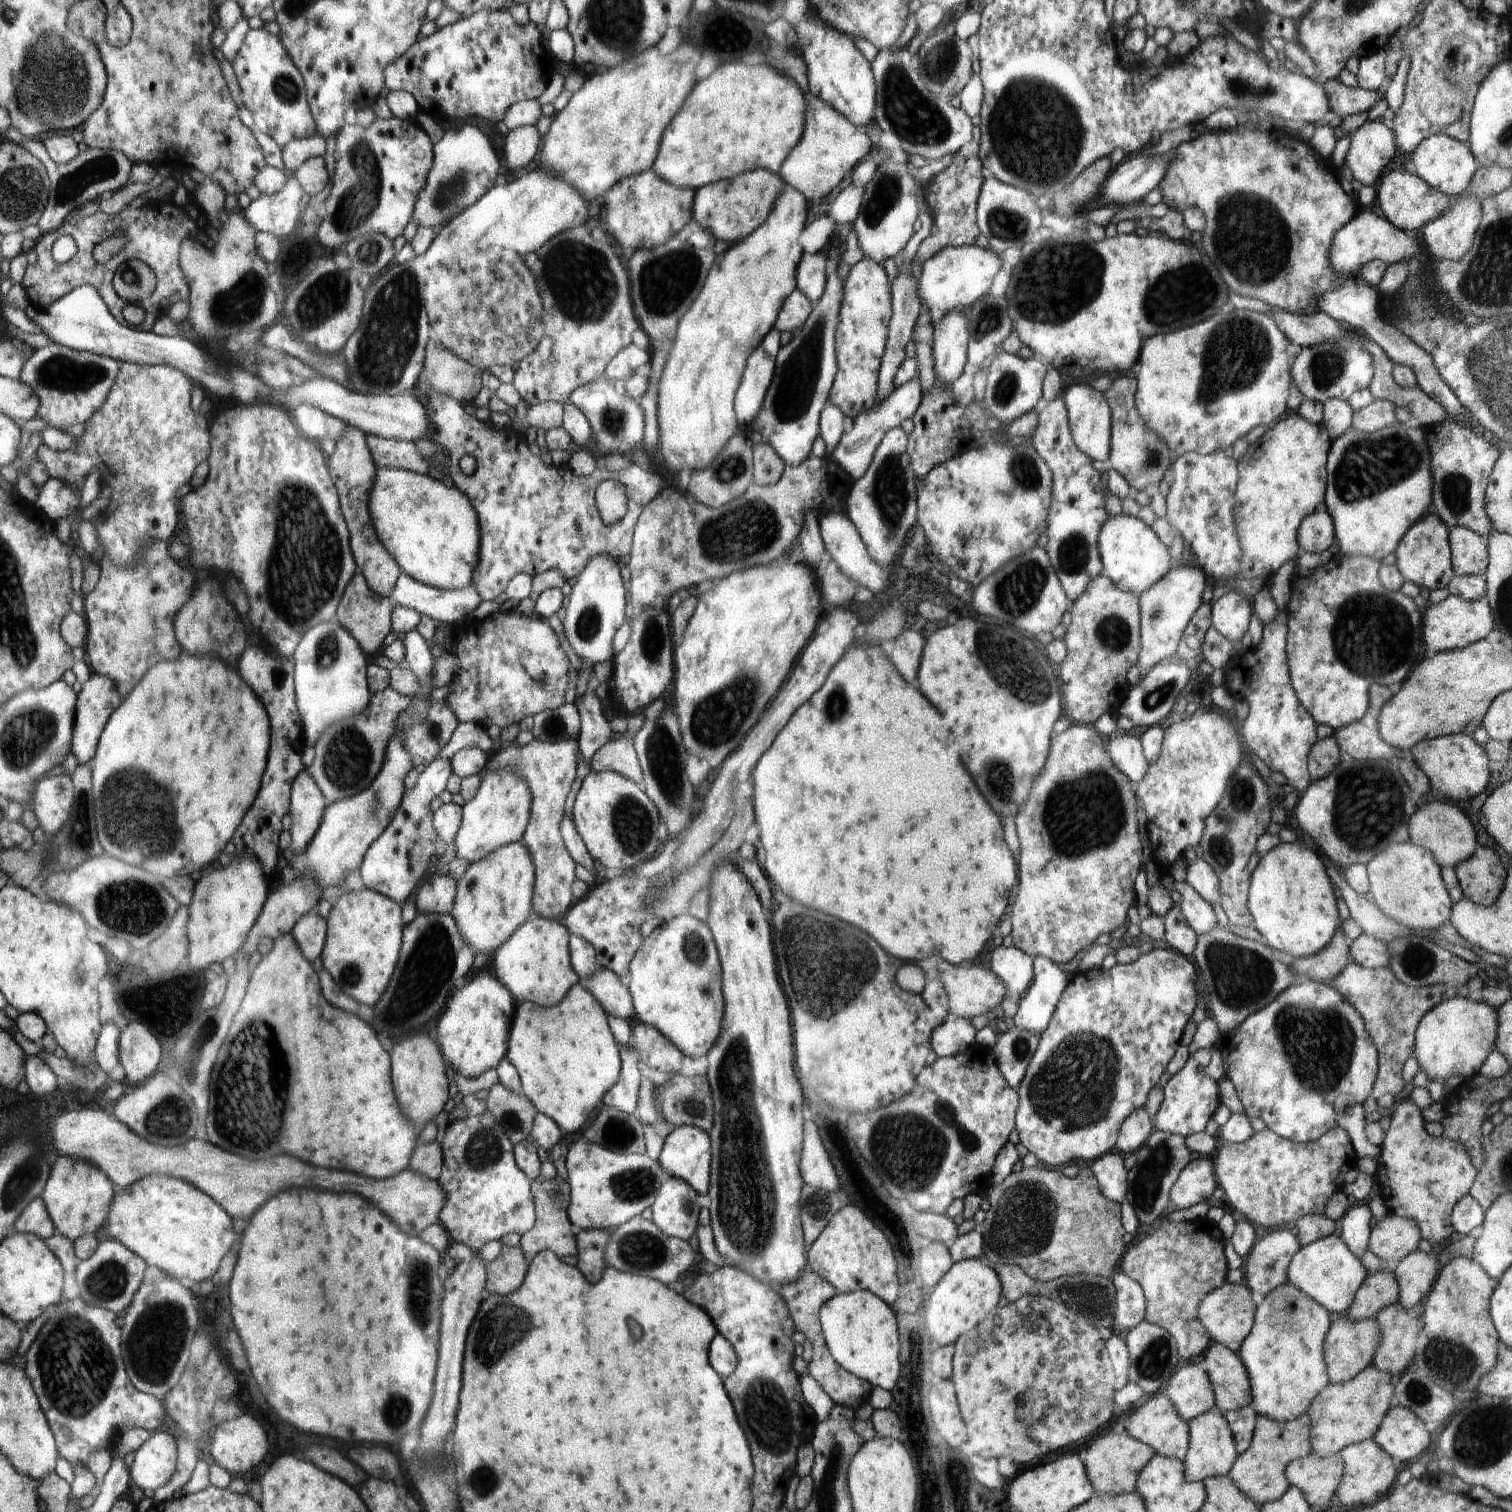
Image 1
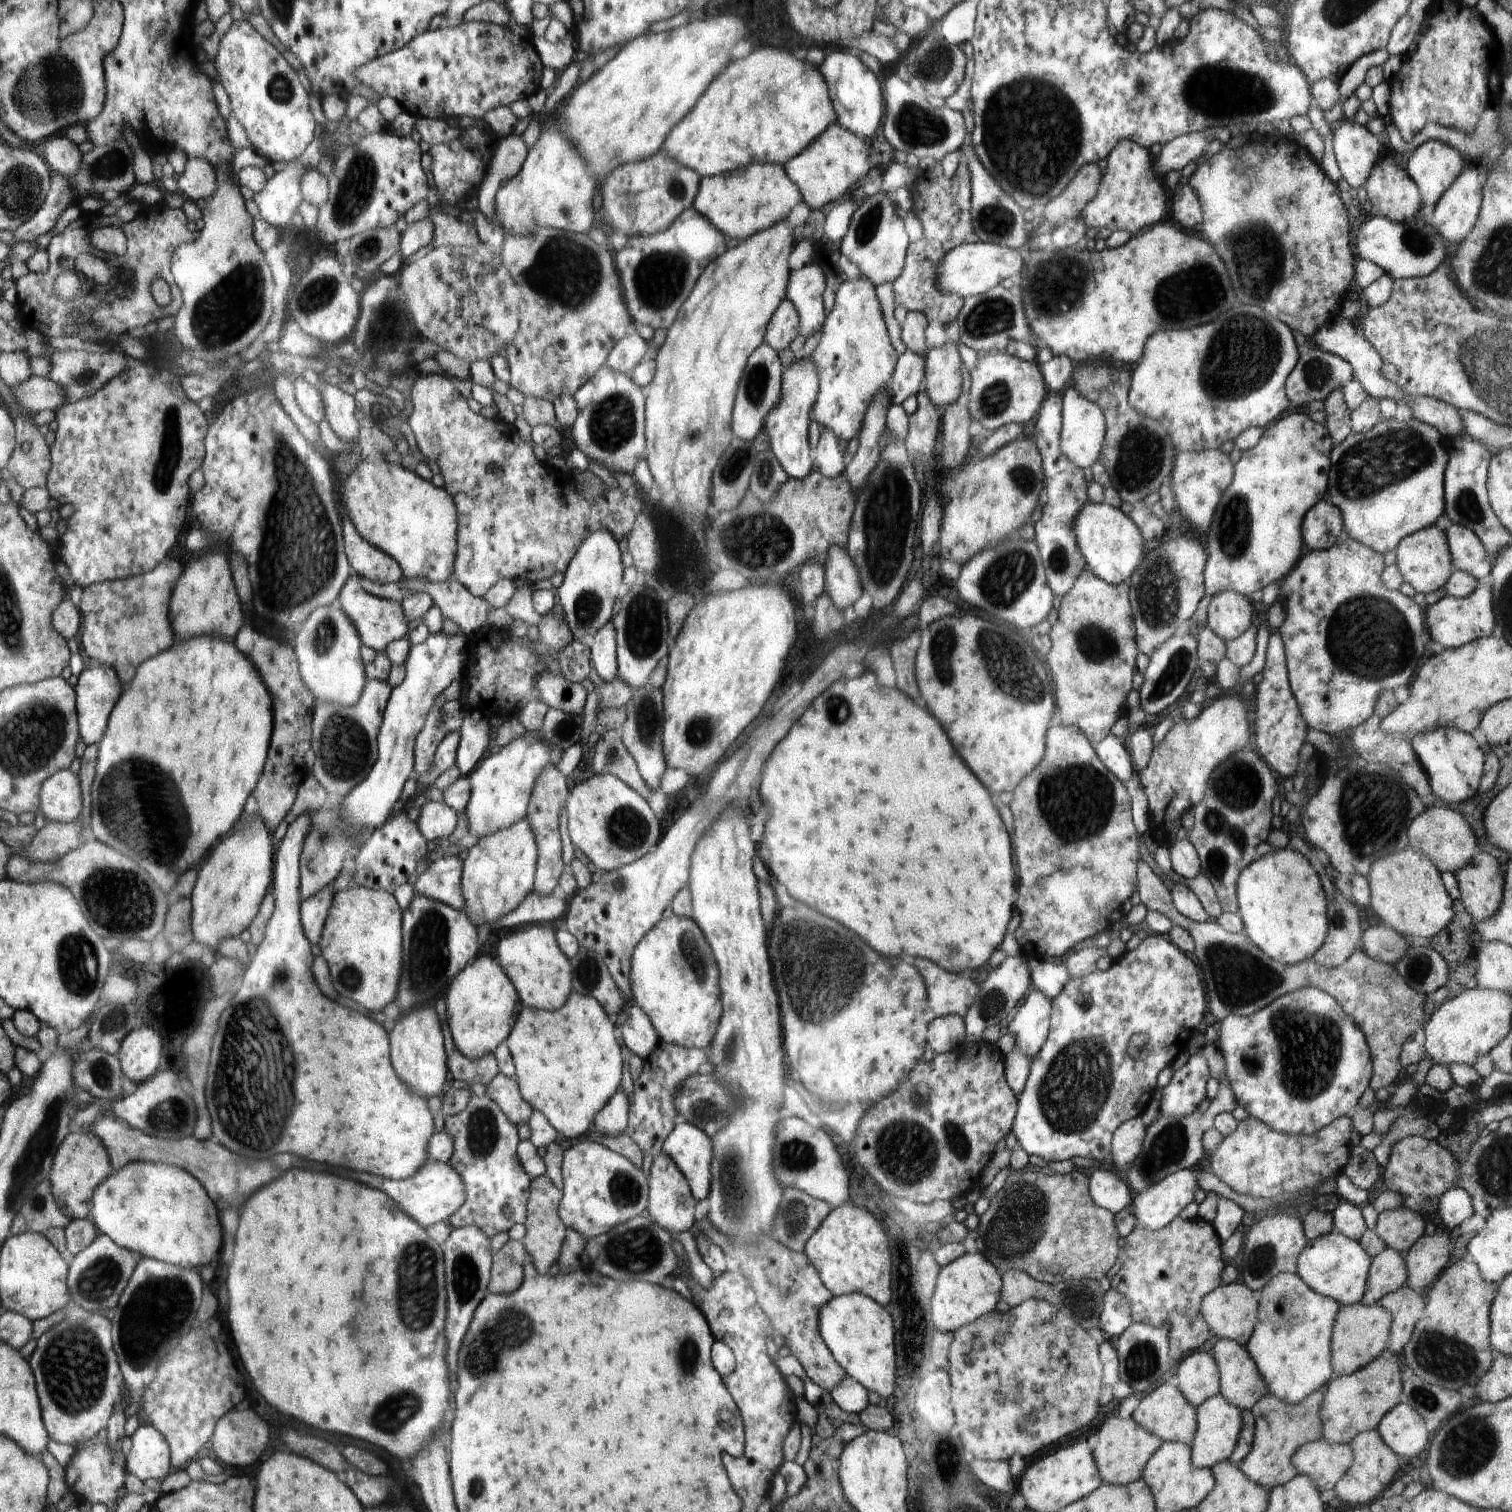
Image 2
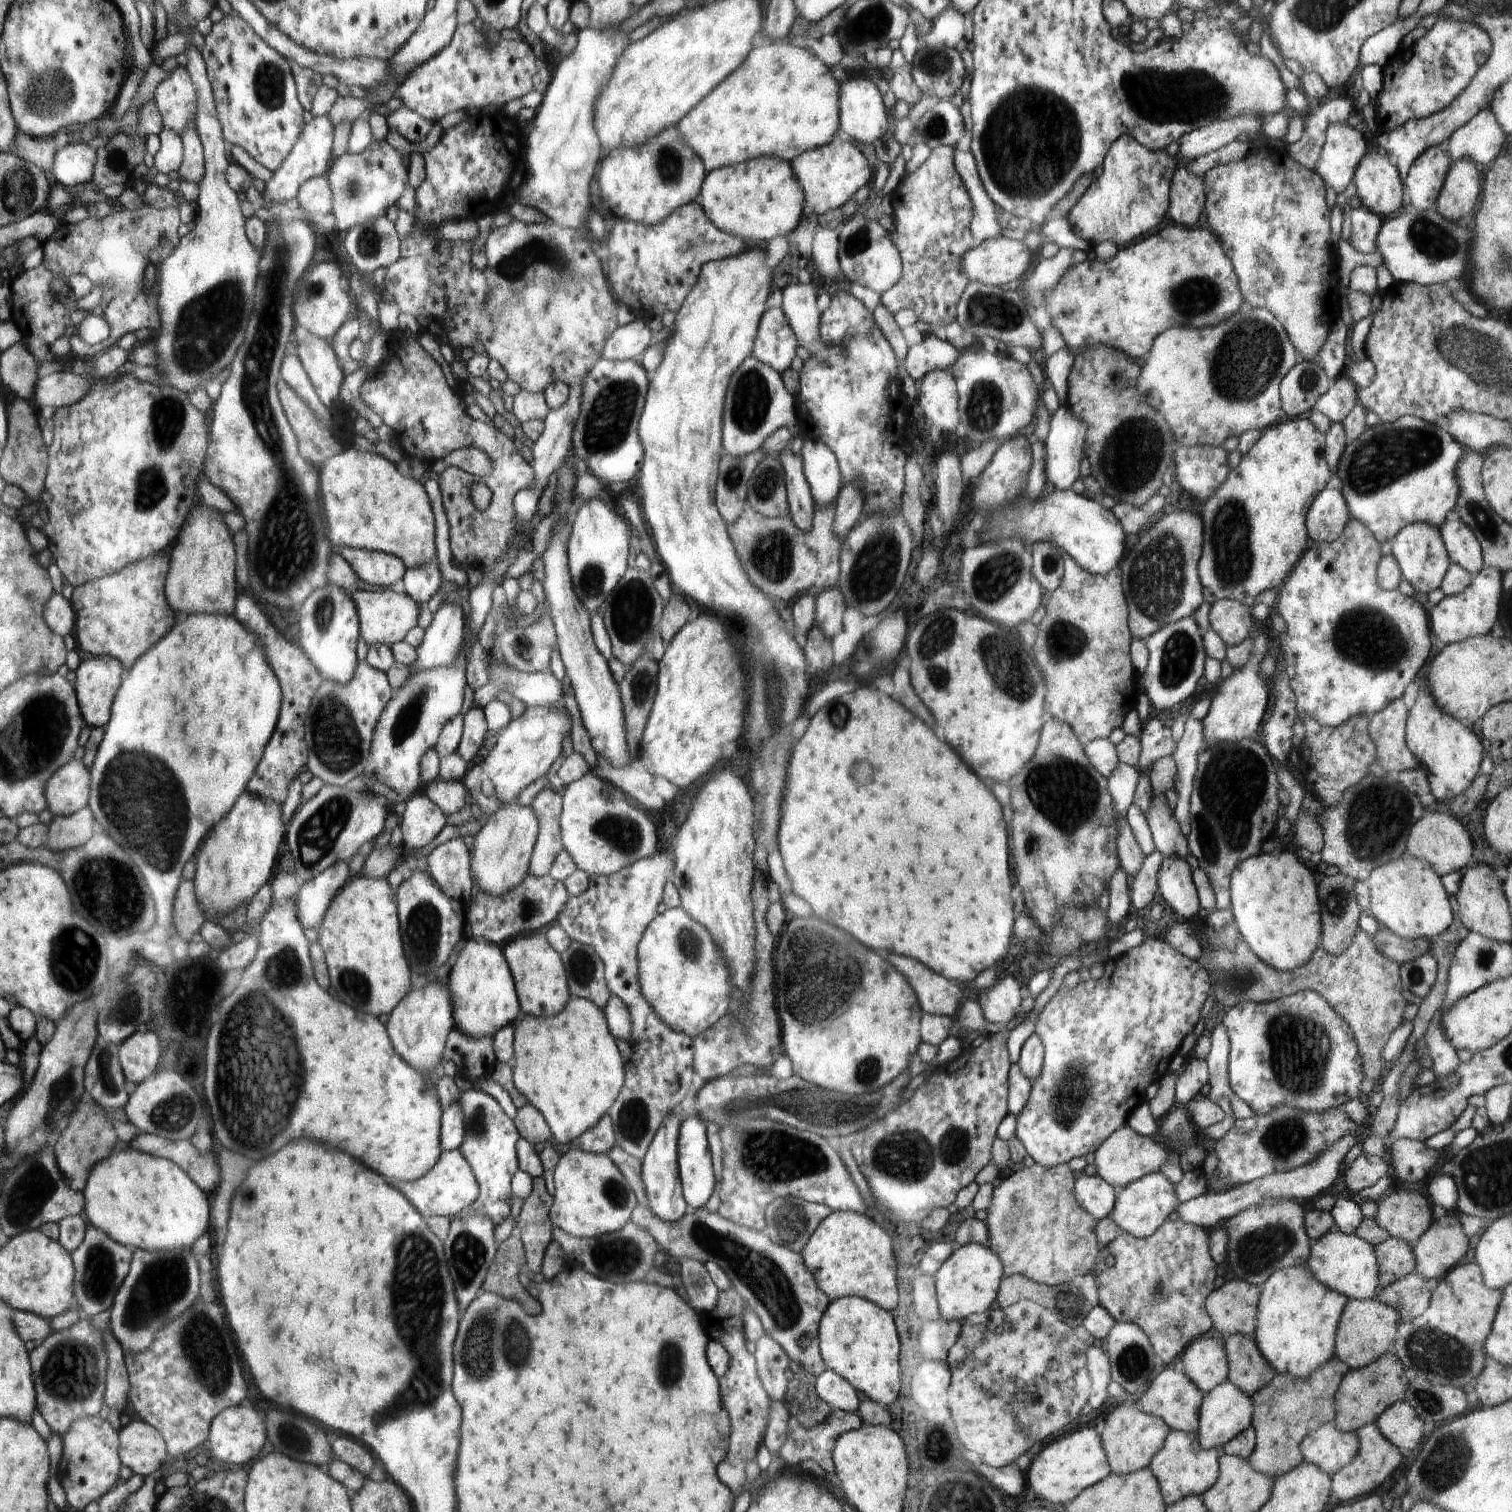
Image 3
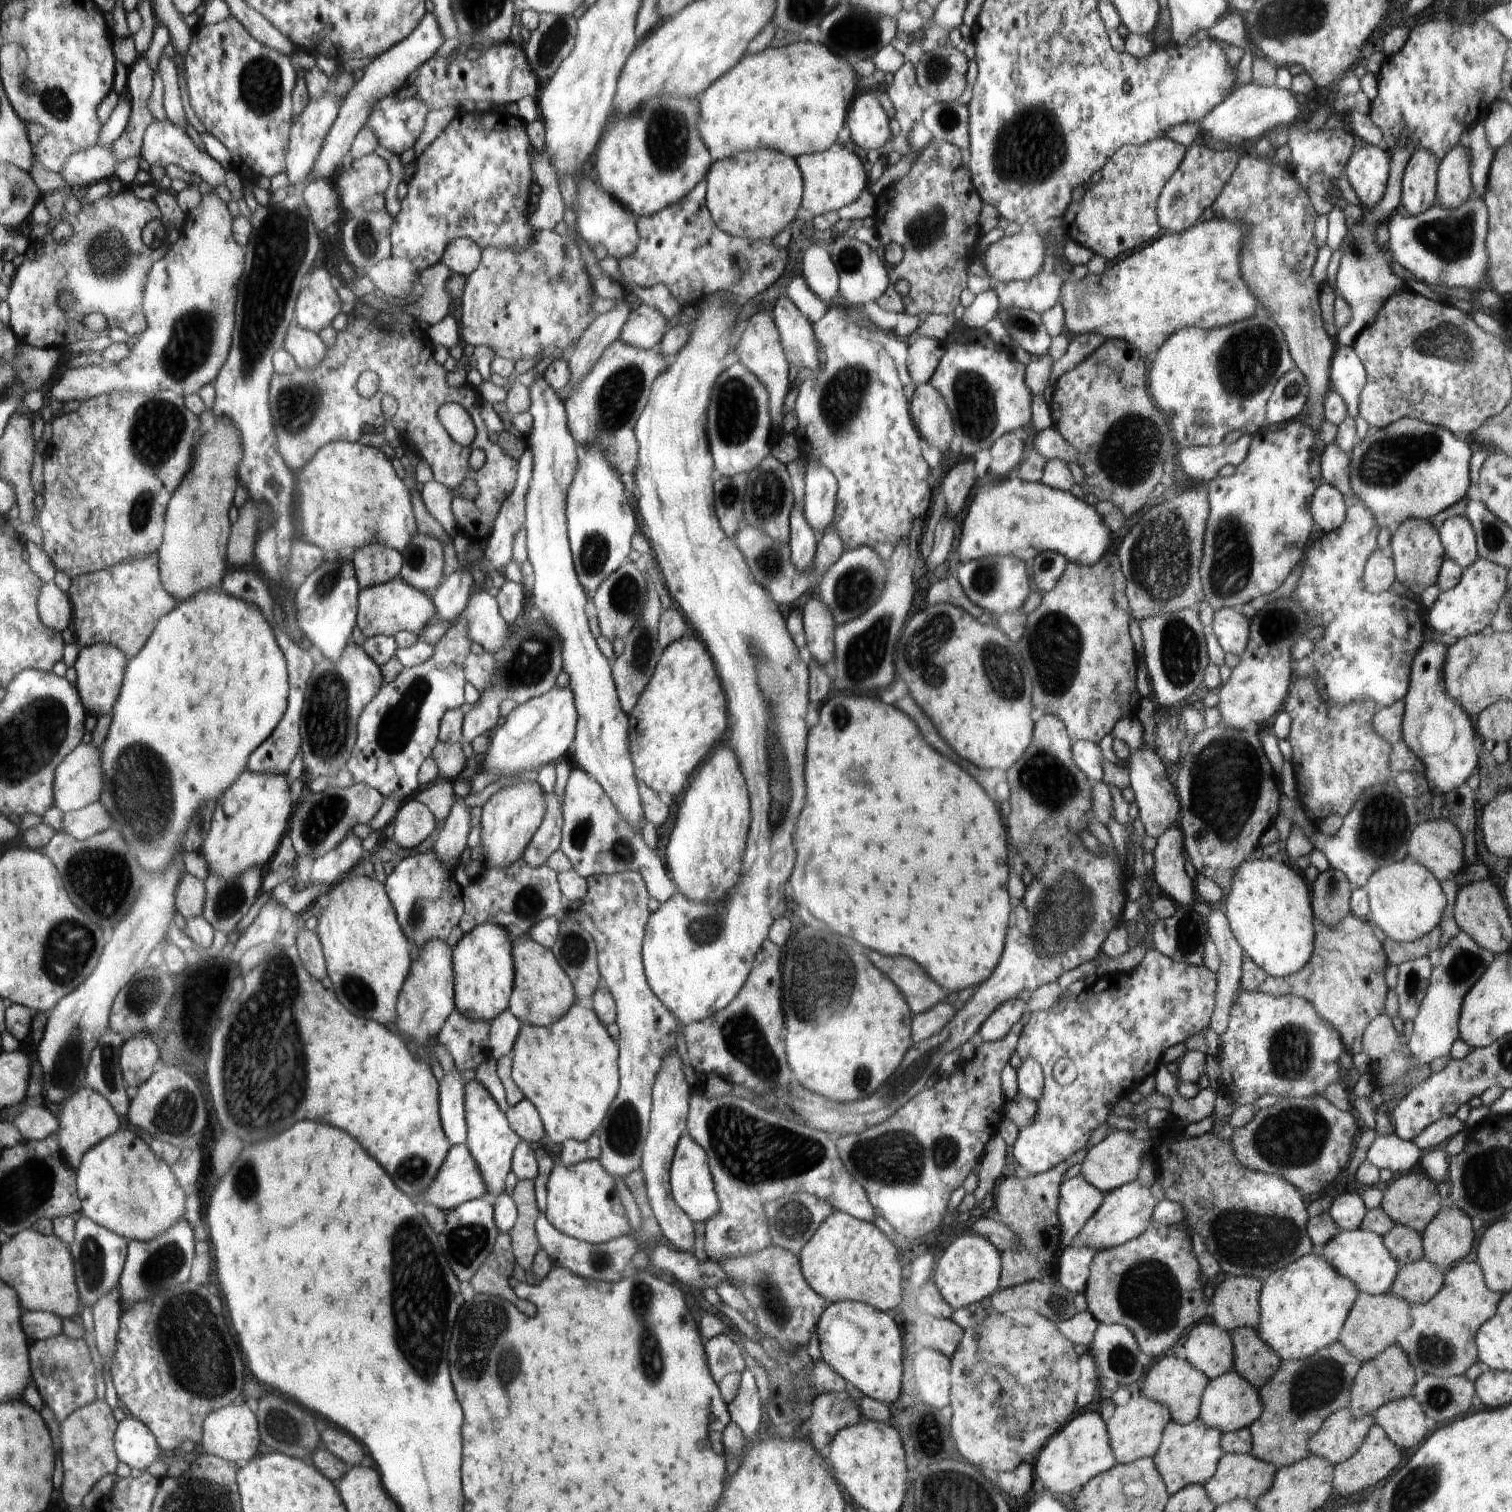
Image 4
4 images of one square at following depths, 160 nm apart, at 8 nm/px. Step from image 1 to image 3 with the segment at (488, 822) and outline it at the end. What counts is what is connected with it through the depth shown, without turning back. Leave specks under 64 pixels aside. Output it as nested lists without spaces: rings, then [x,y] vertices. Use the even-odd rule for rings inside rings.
[[[536,705],[527,707],[520,718],[511,720],[506,728],[497,733],[496,745],[488,756],[462,778],[462,783],[473,802],[479,806],[484,819],[510,803],[517,803],[516,796],[520,791],[540,776],[548,774],[550,766],[562,752],[560,746],[568,728],[570,716],[566,712],[562,714],[552,708]]]

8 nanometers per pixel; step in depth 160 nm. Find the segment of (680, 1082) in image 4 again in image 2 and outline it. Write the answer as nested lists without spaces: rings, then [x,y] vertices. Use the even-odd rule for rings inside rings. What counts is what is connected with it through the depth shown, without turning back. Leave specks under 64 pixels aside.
[[[662,1150],[652,1158],[652,1167],[648,1174],[650,1179],[650,1198],[647,1209],[649,1218],[658,1227],[668,1232],[687,1232],[694,1226],[694,1206],[696,1206],[695,1196],[688,1188],[686,1176],[680,1171],[678,1164],[671,1155]]]

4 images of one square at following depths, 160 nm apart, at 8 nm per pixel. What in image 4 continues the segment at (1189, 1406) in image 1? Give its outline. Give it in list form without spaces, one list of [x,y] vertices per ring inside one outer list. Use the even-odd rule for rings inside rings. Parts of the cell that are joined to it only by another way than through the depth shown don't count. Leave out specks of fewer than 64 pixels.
[[[1198,1323],[1188,1330],[1187,1335],[1181,1341],[1184,1352],[1187,1354],[1187,1361],[1192,1363],[1200,1372],[1203,1372],[1208,1380],[1214,1380],[1224,1373],[1233,1370],[1233,1342],[1230,1332],[1225,1331],[1218,1325],[1211,1323]]]

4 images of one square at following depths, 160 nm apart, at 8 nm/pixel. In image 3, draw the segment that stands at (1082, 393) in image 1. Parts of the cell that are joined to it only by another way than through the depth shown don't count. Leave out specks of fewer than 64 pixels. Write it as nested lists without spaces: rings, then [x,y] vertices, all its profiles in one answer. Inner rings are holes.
[[[1060,406],[1050,417],[1046,440],[1048,478],[1058,489],[1071,489],[1080,477],[1080,461],[1085,456],[1089,426],[1077,419],[1067,407]]]

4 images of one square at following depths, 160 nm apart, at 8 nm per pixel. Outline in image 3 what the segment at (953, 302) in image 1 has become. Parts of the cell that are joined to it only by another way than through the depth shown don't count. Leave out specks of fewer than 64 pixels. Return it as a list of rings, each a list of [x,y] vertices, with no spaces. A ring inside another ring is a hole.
[[[1002,236],[985,240],[968,249],[961,258],[961,269],[969,282],[1005,288],[1022,280],[1022,276],[1030,268],[1030,262],[1032,262],[1032,254],[1024,241]]]

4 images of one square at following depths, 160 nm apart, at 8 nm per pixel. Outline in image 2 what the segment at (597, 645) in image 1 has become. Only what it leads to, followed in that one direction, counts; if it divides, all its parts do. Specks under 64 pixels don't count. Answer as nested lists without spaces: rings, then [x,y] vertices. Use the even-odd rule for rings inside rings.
[[[596,530],[584,538],[571,565],[564,570],[564,580],[558,588],[561,608],[573,641],[588,642],[606,622],[612,621],[612,606],[618,598],[618,588],[622,584],[622,570],[624,566],[620,560],[620,550],[611,531]]]

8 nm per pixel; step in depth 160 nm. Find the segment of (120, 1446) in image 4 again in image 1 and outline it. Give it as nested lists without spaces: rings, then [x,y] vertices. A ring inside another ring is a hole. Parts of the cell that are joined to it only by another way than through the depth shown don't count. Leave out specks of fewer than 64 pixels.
[[[155,1432],[133,1453],[133,1463],[129,1468],[132,1483],[136,1483],[143,1491],[156,1490],[164,1486],[174,1477],[178,1468],[178,1442],[174,1436],[165,1432]]]

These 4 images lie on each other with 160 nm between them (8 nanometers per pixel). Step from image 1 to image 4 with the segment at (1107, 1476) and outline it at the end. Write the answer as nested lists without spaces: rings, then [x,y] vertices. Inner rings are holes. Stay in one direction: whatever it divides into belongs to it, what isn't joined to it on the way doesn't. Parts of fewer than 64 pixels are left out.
[[[1135,1390],[1128,1404],[1117,1406],[1112,1418],[1106,1423],[1109,1443],[1116,1462],[1122,1465],[1134,1462],[1138,1458],[1153,1458],[1161,1445],[1163,1430],[1170,1421],[1171,1416],[1166,1406],[1140,1396]]]

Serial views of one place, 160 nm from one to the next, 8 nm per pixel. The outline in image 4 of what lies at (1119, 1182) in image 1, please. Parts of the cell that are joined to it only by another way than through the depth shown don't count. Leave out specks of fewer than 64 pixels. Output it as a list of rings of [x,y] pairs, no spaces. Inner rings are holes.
[[[1082,1175],[1061,1184],[1058,1214],[1061,1222],[1059,1246],[1066,1246],[1076,1237],[1088,1219],[1100,1208],[1104,1193],[1092,1186]]]

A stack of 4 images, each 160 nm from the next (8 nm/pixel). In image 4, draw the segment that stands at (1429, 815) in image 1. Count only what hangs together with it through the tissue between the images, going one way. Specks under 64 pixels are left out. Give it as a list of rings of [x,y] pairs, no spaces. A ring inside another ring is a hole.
[[[1436,815],[1420,822],[1411,832],[1408,842],[1408,857],[1423,864],[1440,882],[1452,881],[1465,866],[1464,836],[1450,819]]]

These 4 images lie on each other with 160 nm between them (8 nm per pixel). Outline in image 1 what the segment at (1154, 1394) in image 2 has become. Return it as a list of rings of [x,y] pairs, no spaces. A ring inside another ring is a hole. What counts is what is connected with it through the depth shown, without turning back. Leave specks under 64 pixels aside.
[[[1162,1390],[1155,1395],[1147,1396],[1139,1405],[1138,1410],[1130,1414],[1122,1428],[1137,1441],[1150,1445],[1155,1454],[1169,1459],[1184,1460],[1189,1445],[1189,1425],[1175,1412],[1175,1408]]]

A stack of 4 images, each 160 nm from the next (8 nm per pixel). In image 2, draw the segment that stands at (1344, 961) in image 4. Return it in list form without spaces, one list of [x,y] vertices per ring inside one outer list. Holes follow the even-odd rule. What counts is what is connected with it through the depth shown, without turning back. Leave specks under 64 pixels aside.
[[[1141,856],[1136,862],[1136,893],[1142,904],[1148,911],[1164,914],[1172,925],[1184,928],[1194,940],[1194,954],[1203,988],[1208,994],[1208,1006],[1211,1005],[1210,1010],[1216,1019],[1222,1021],[1228,1014],[1249,1016],[1286,993],[1305,987],[1318,988],[1330,994],[1362,1030],[1372,1062],[1369,1087],[1374,1091],[1394,1088],[1402,1068],[1399,1062],[1402,1046],[1408,1038],[1414,1038],[1419,1029],[1423,1029],[1429,1017],[1425,1008],[1427,996],[1412,990],[1394,965],[1372,960],[1361,947],[1337,968],[1323,966],[1313,959],[1296,964],[1280,964],[1256,948],[1245,931],[1230,933],[1216,921],[1200,923],[1182,916],[1172,904],[1168,882],[1161,880]]]

